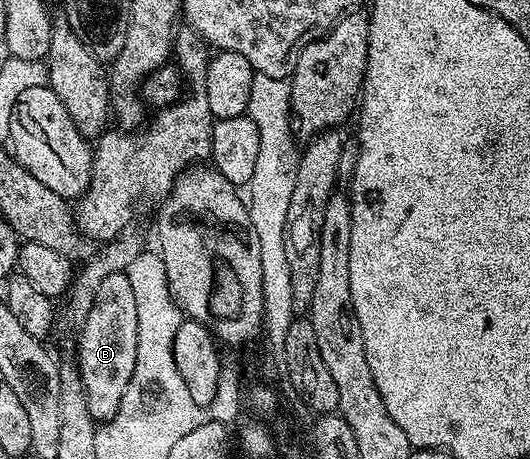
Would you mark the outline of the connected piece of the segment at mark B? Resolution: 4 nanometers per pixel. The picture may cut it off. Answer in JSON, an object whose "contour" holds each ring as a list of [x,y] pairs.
{"contour":[[[124,271],[112,273],[99,284],[87,320],[81,324],[75,360],[96,421],[106,422],[117,414],[123,392],[134,374],[138,347],[138,308]]]}

